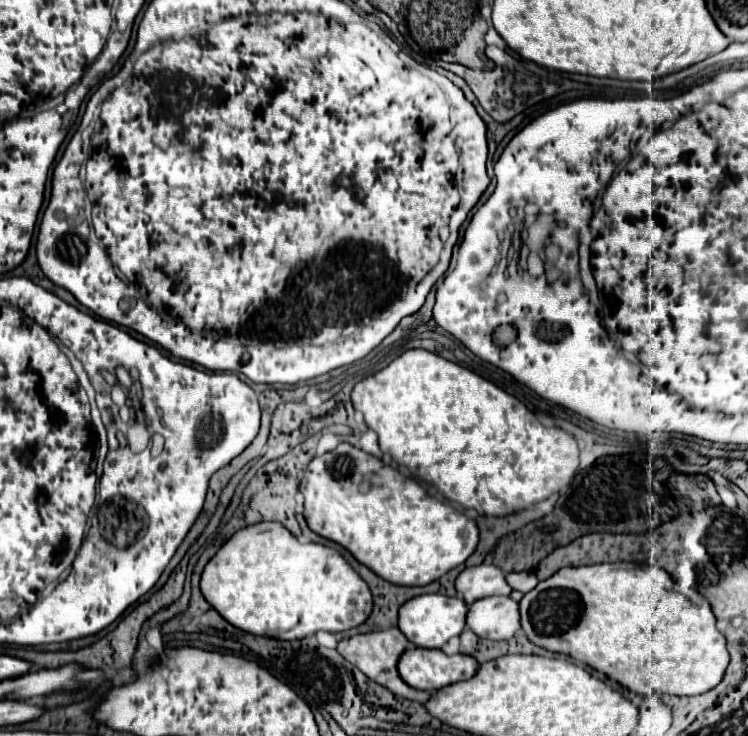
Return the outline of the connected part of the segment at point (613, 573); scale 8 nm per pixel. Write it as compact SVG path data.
M601 563L601 565L589 565L589 567L563 567L555 575L551 575L545 581L539 581L535 589L523 595L519 601L519 613L521 613L521 627L527 635L527 639L543 647L551 653L567 655L575 661L581 661L589 665L595 671L605 673L611 681L617 681L619 685L627 687L629 691L643 693L643 685L651 687L655 693L667 693L667 695L701 695L713 687L717 687L725 675L725 669L729 665L729 653L725 647L725 637L715 627L715 615L711 613L711 607L707 605L707 599L699 595L693 587L681 587L677 581L669 577L667 571L655 565L635 565L635 563Z

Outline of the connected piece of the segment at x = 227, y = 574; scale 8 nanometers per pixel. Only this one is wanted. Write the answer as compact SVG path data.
M275 521L255 523L231 535L205 565L201 575L201 593L233 627L283 641L303 639L317 631L347 631L361 625L367 613L371 613L371 591L339 551L319 543L299 543L281 523Z

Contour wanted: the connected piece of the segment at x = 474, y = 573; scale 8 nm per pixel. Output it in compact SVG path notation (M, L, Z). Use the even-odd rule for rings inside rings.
M485 563L463 569L459 577L455 579L455 589L467 605L483 597L511 593L511 587L505 583L505 571L501 571L495 565L485 565Z

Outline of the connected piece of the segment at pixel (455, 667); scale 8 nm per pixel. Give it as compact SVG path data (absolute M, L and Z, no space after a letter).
M411 647L399 659L399 675L407 685L423 691L437 691L445 685L471 679L479 663L467 655L445 655L441 649Z

